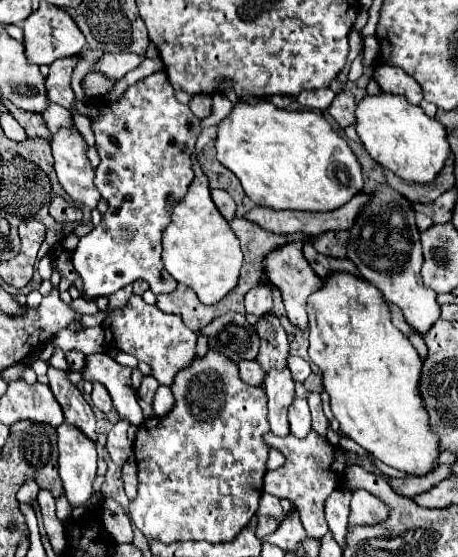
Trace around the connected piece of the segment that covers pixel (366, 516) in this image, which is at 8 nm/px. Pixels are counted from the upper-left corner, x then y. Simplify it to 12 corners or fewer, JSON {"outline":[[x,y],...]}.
{"outline":[[352,491],[348,525],[378,525],[390,511],[368,491]]}

